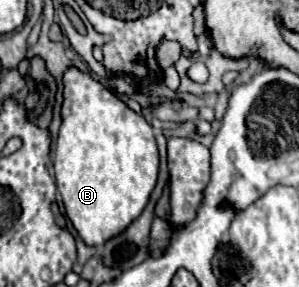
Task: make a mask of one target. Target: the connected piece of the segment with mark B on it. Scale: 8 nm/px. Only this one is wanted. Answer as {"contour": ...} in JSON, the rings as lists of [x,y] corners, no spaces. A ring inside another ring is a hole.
{"contour":[[[76,67],[64,73],[62,125],[54,151],[56,185],[66,215],[86,245],[104,245],[144,211],[158,179],[152,127],[110,89]]]}

